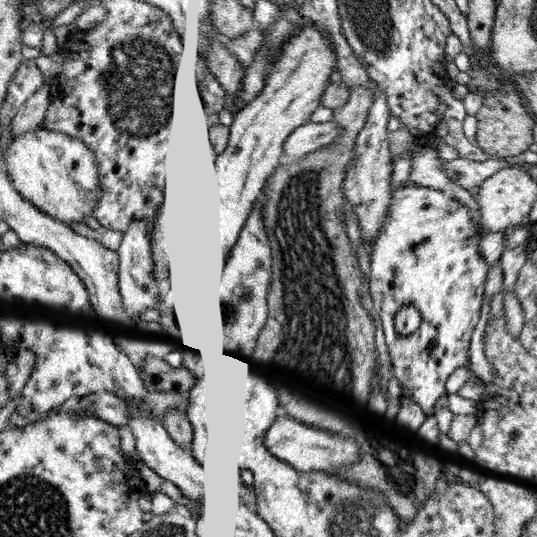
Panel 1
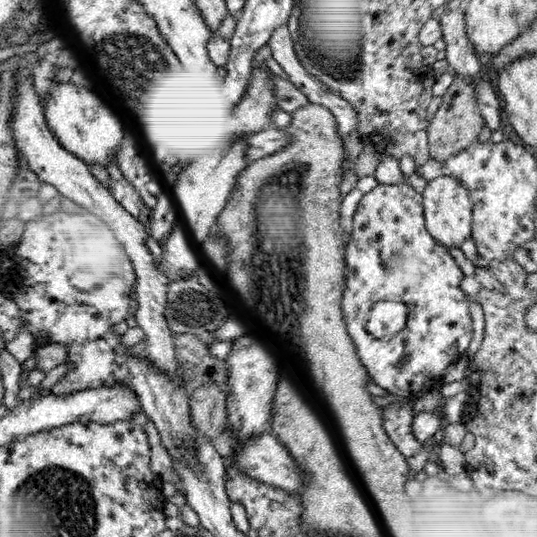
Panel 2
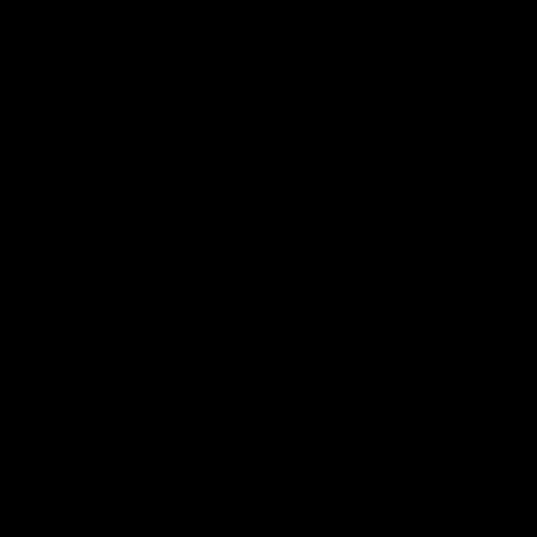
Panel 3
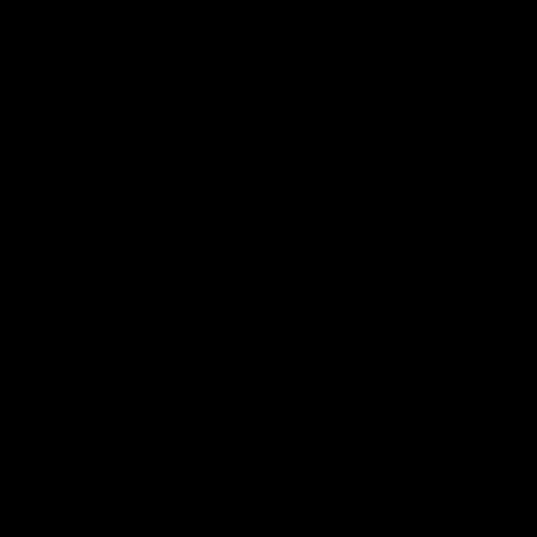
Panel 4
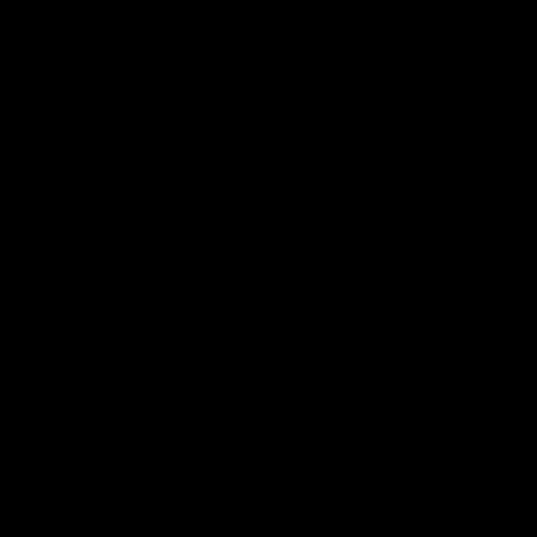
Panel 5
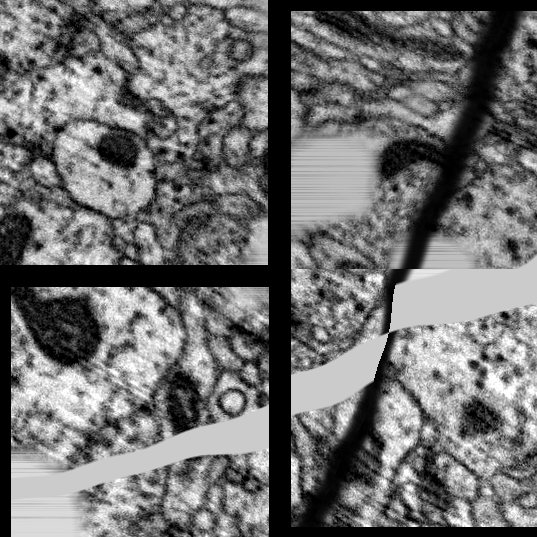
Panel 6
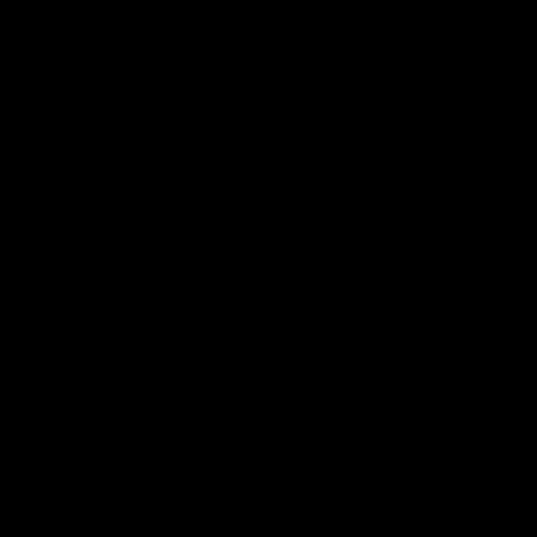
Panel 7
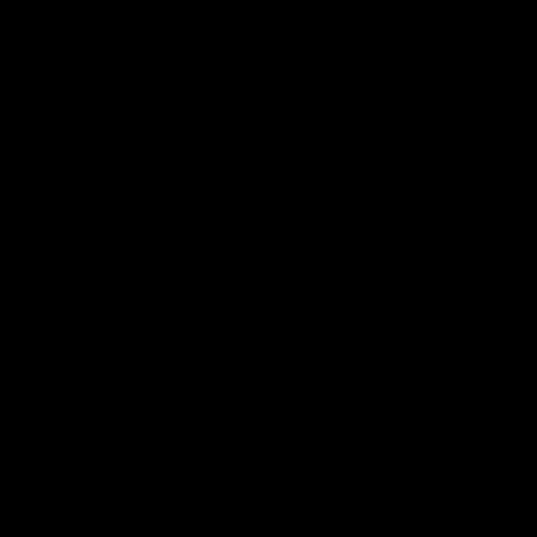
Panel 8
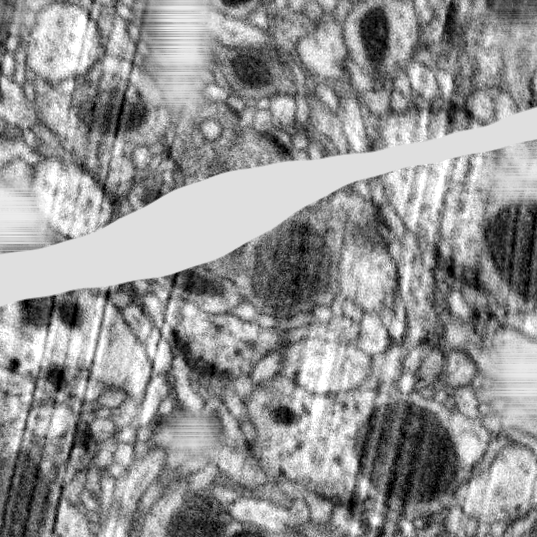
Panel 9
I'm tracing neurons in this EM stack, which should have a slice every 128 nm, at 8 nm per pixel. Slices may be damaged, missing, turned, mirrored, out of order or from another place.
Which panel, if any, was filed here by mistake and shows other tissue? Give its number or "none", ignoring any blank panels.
9

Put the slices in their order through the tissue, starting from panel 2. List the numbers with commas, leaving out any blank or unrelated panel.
2, 1, 6

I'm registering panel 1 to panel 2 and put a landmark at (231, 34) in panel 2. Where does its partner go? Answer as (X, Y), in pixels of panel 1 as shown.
(260, 27)

